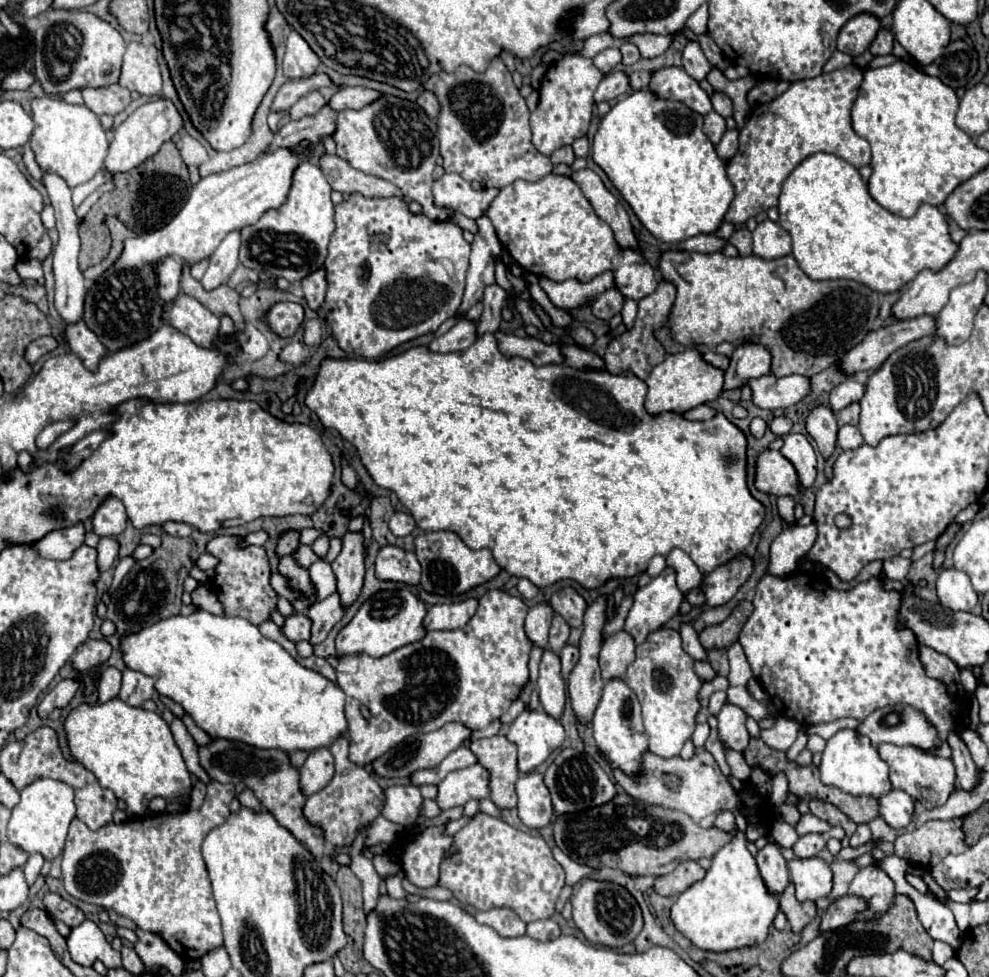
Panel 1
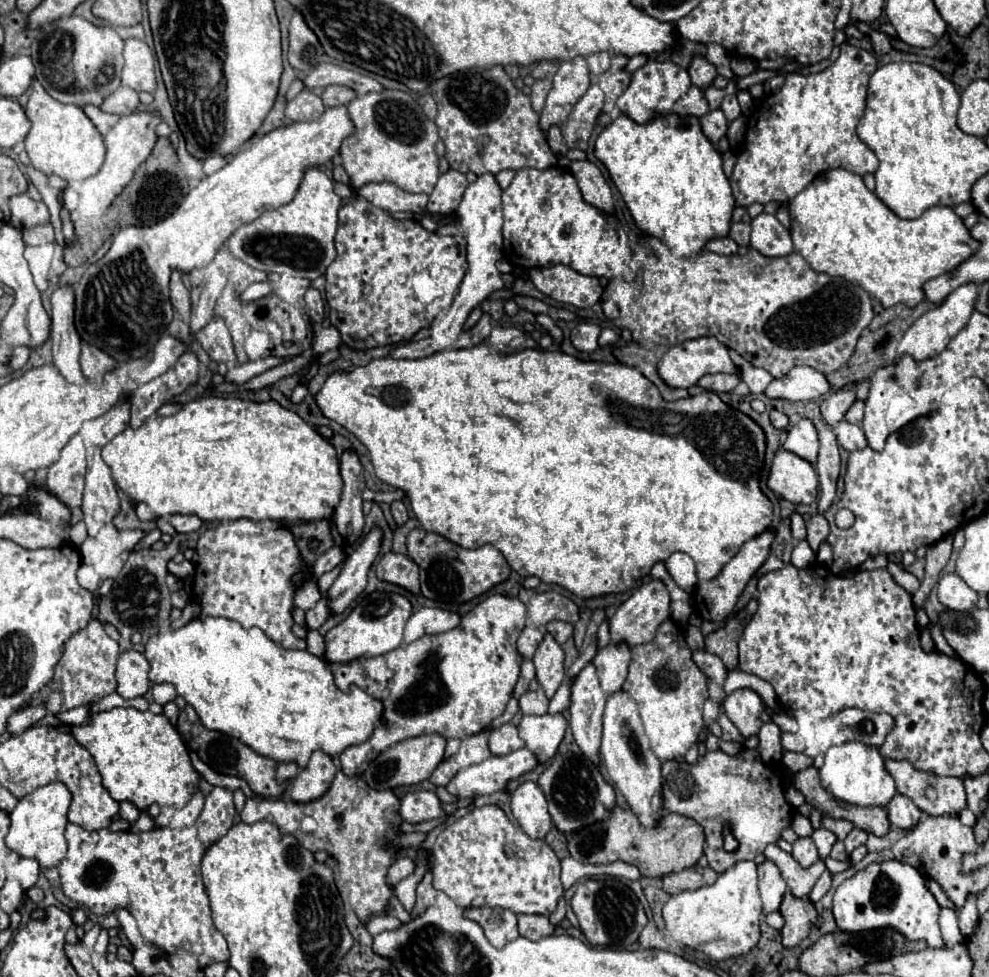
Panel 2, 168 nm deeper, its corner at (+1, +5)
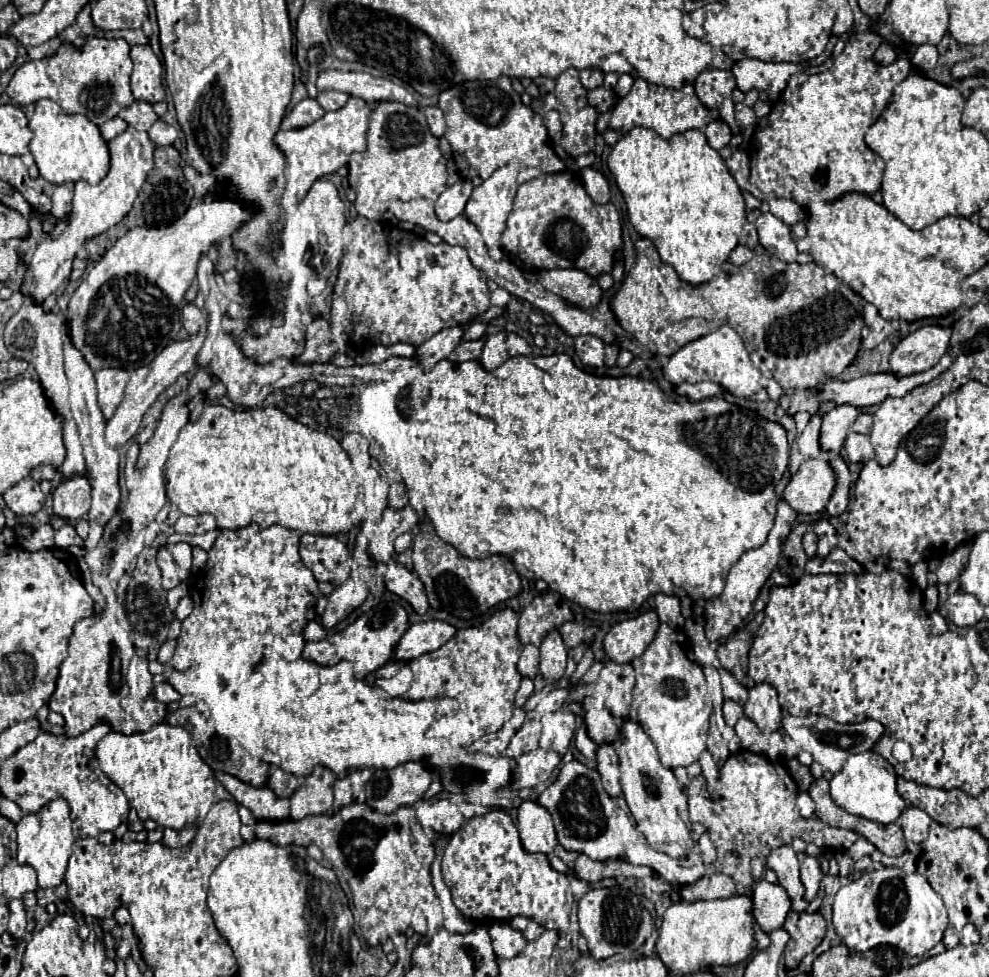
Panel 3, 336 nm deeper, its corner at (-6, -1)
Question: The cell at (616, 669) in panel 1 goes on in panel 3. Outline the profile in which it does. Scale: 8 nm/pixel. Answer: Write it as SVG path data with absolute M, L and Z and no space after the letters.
M607 662L595 682L595 692L605 700L607 710L615 718L625 720L633 700L633 684L635 684L635 670L629 664L621 666Z

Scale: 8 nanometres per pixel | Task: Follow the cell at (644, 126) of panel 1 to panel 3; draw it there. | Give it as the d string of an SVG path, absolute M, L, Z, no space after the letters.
M633 128L613 146L607 166L625 198L631 226L655 244L661 262L671 266L677 276L691 286L699 286L715 278L731 250L739 244L739 236L745 226L745 202L737 182L725 168L719 154L707 144L705 136L697 130L689 130L673 136L671 140L663 140L649 128Z

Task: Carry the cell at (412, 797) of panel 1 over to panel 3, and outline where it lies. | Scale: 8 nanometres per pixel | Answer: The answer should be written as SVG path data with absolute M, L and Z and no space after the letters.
M437 800L437 802L419 802L417 804L417 818L419 824L425 828L425 832L437 832L443 836L451 836L459 830L463 816L455 804L449 800Z

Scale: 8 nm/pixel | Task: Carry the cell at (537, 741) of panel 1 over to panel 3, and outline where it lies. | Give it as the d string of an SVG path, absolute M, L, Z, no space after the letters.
M557 710L541 716L541 724L543 732L539 738L539 746L543 750L553 750L563 756L575 735L576 716L569 710Z

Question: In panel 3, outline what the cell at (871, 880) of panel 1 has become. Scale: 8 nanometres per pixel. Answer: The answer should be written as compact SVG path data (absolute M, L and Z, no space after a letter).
M879 868L865 872L861 878L841 886L833 898L831 906L831 924L841 938L841 944L853 952L867 952L873 946L895 946L909 956L923 956L935 944L941 942L943 930L949 926L947 912L941 896L929 886L929 882L919 874L905 874L901 868Z

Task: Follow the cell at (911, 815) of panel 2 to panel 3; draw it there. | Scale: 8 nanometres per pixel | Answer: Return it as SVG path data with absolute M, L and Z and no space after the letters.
M907 806L901 814L901 818L897 820L897 824L901 826L903 830L903 836L907 842L913 842L913 844L919 844L927 838L929 834L929 826L931 826L931 818L919 810L919 808L913 808L913 806Z

